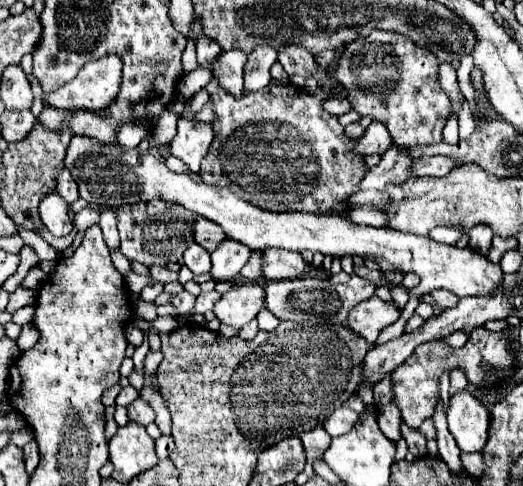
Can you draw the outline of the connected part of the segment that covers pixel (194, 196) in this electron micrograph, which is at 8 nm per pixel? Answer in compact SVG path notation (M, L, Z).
M75 135L67 147L65 167L71 171L75 183L79 185L79 195L87 203L103 205L103 207L119 207L119 205L135 205L139 201L163 199L169 203L179 203L185 209L217 223L229 239L237 239L245 243L249 249L265 249L279 247L285 251L321 251L323 255L357 255L363 259L373 259L379 263L381 271L403 269L413 271L420 277L420 283L409 293L409 300L402 309L397 323L383 329L377 343L387 343L399 335L403 335L405 325L415 313L419 304L418 296L431 293L433 289L447 289L457 297L479 297L483 293L491 293L503 283L503 271L499 265L493 265L483 255L473 253L471 249L457 249L449 245L439 245L429 237L419 237L413 233L399 233L395 229L377 229L367 225L351 223L345 217L311 217L307 213L271 213L263 211L227 187L205 185L191 179L189 173L171 171L163 161L159 161L151 153L139 153L137 149L127 149L121 145L101 145L91 137Z

